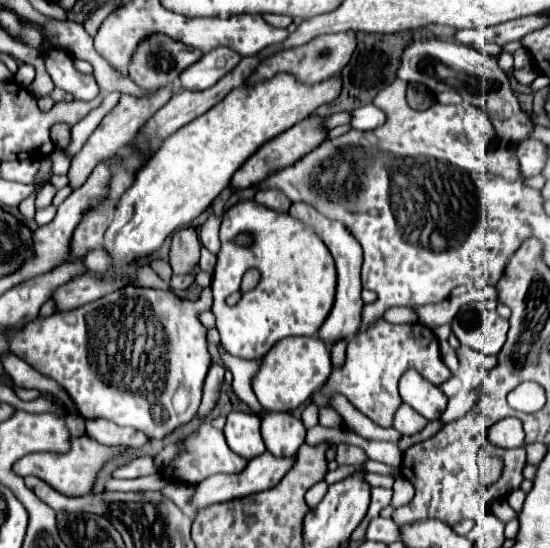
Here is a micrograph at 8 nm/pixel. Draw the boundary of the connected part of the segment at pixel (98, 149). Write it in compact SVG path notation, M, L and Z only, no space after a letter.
M164 87L160 91L154 91L150 97L146 99L136 99L136 97L130 97L130 95L122 95L120 103L102 119L102 123L98 125L98 129L88 137L86 145L74 155L72 159L72 165L70 165L70 171L68 171L68 177L70 177L70 185L74 189L78 189L86 179L88 175L92 173L92 169L102 163L104 159L110 159L116 155L118 149L122 149L126 143L132 141L132 137L140 131L140 127L154 115L154 111L158 111L168 99L172 97L170 93L170 87Z

